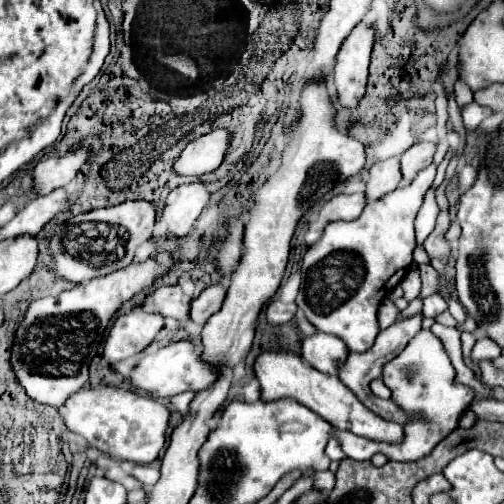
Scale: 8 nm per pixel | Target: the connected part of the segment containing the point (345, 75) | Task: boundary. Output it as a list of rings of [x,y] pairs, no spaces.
[[[358,24],[338,52],[334,66],[334,86],[338,90],[338,102],[346,108],[356,108],[364,96],[372,44],[372,28]]]

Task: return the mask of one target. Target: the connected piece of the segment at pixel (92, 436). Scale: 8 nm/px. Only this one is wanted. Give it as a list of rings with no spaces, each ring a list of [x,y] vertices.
[[[100,386],[92,390],[78,390],[64,406],[58,408],[68,430],[84,436],[84,440],[114,460],[128,460],[136,464],[150,464],[156,460],[164,446],[164,432],[168,426],[170,410],[154,398],[138,396],[130,390]]]

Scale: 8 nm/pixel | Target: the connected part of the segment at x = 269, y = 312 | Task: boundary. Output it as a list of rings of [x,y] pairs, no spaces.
[[[274,300],[266,308],[266,320],[272,326],[280,326],[290,322],[294,318],[294,312],[296,312],[296,304],[284,304],[280,300]]]

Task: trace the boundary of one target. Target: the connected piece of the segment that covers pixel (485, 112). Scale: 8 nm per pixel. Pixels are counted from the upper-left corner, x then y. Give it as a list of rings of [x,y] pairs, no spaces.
[[[470,102],[466,106],[462,106],[462,118],[464,120],[484,120],[488,116],[492,116],[494,112],[488,106],[480,106],[476,102]]]

